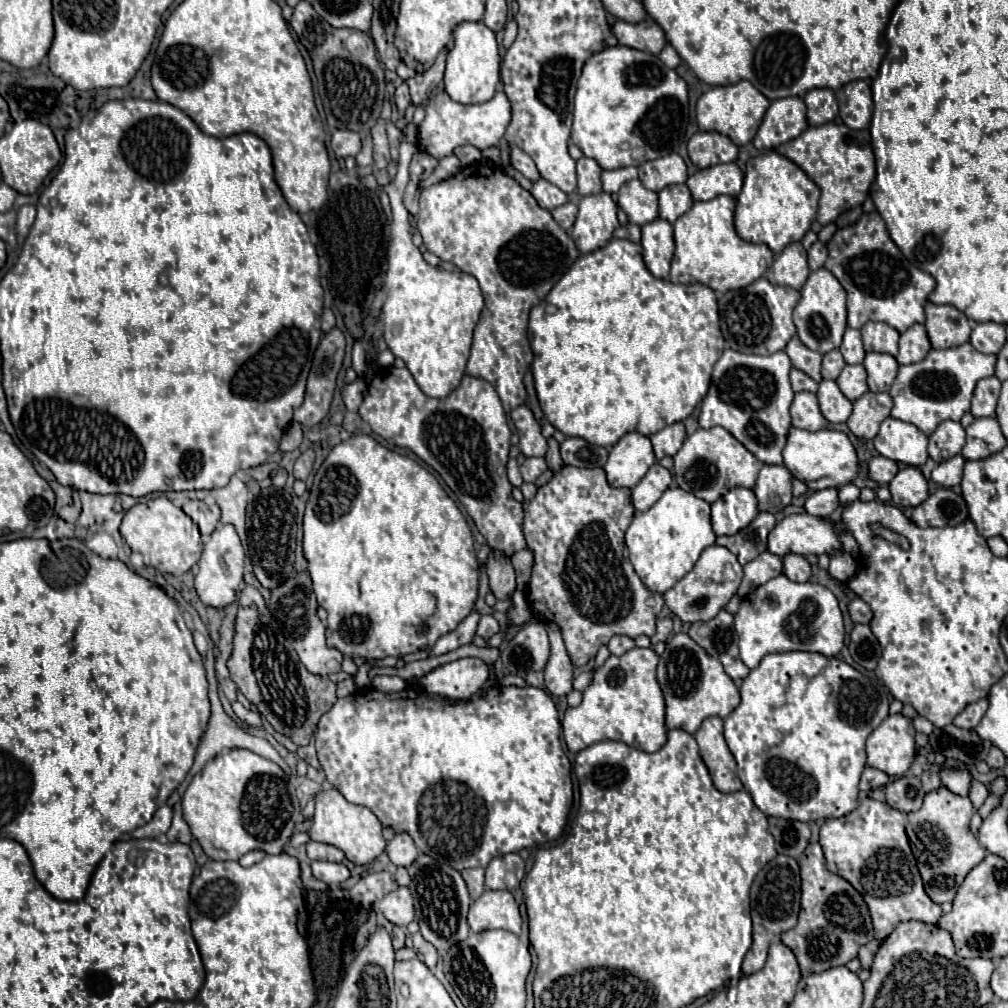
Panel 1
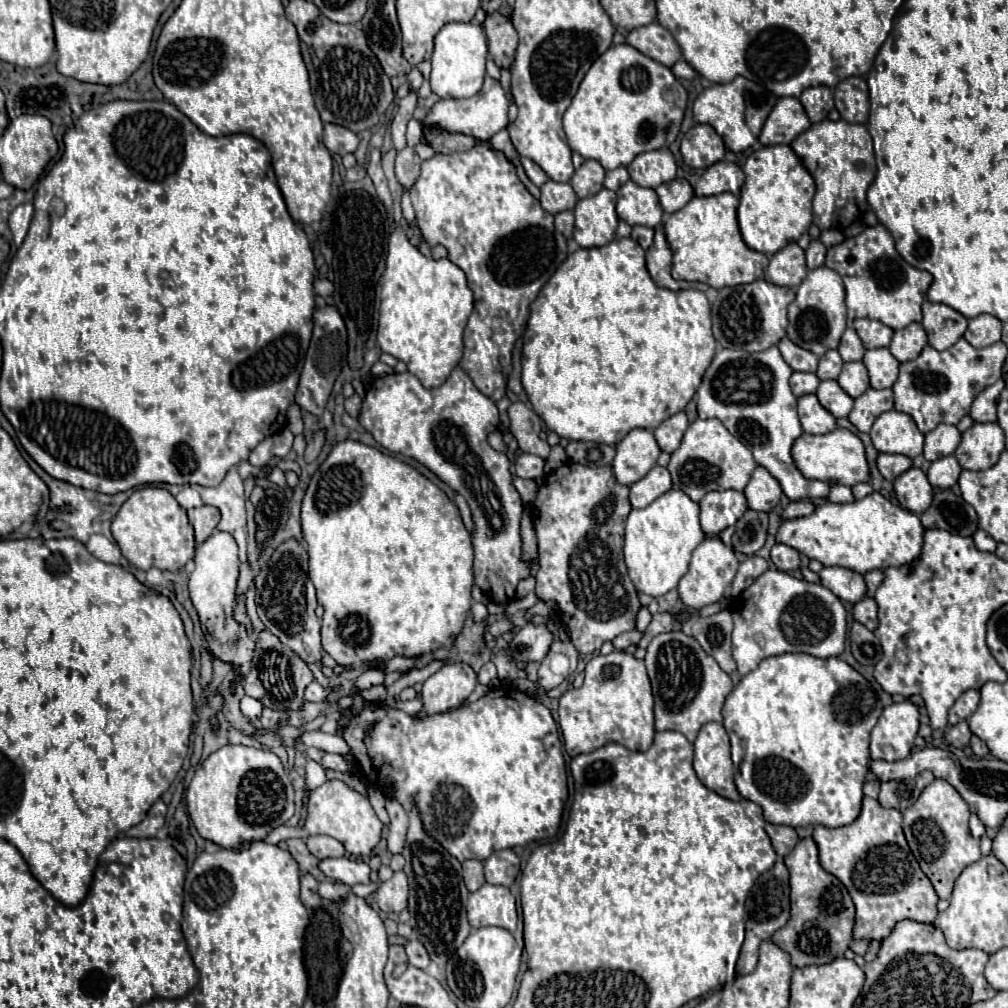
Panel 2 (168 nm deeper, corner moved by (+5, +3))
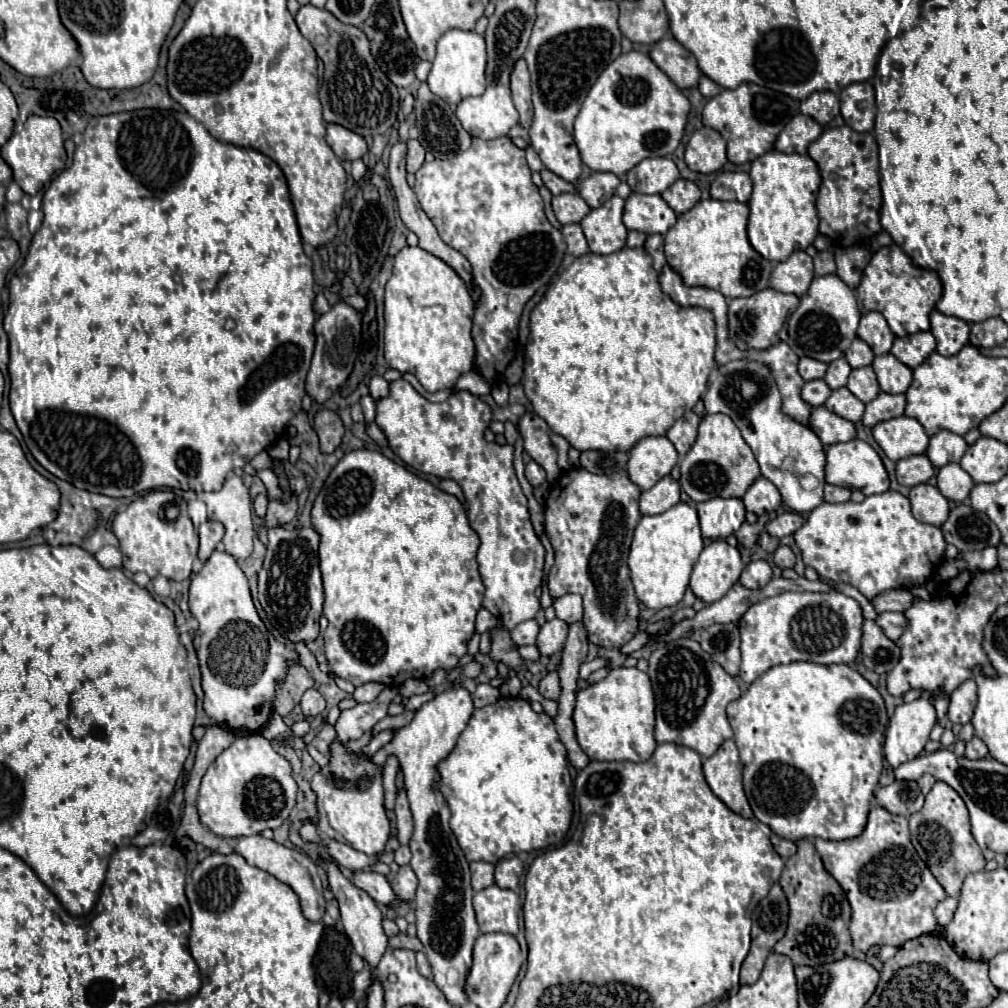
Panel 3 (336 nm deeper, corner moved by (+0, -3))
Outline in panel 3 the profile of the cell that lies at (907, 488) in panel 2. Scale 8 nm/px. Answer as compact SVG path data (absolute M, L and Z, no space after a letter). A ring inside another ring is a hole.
M928 483L912 487L910 503L912 503L914 517L922 523L942 527L942 523L946 521L946 515L950 515L948 499L936 487Z

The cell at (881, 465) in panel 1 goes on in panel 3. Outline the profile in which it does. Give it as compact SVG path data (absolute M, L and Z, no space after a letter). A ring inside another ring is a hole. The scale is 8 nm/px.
M912 455L900 459L896 465L896 479L900 485L920 485L926 483L934 475L934 467L926 455Z

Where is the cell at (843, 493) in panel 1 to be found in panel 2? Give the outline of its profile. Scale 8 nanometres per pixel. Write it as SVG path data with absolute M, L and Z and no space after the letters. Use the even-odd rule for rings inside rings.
M773 345L761 353L719 349L703 375L703 383L695 393L699 417L719 419L733 437L753 453L757 465L765 467L779 483L791 501L821 499L831 489L823 481L809 481L793 469L791 445L803 433L797 417L797 397L789 389L793 369L785 363L779 349Z

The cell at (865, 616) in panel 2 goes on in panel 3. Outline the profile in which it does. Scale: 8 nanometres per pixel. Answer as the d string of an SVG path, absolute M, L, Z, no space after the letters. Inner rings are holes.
M880 613L880 617L876 619L876 623L884 629L884 633L892 641L896 641L904 633L904 629L908 627L904 613Z

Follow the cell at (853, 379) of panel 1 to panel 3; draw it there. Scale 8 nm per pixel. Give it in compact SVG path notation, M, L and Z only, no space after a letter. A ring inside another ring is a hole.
M860 367L860 369L852 369L848 385L846 385L860 401L868 403L872 401L878 393L880 393L880 385L876 381L876 373L872 367Z

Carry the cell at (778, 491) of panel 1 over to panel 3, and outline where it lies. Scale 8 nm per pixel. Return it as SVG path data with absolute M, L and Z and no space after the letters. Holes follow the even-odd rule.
M758 477L750 489L746 491L746 495L742 497L744 505L746 505L746 511L752 511L756 513L758 517L764 517L768 515L770 511L776 511L782 503L780 499L780 491L774 487L774 483L770 483L768 479L764 477Z

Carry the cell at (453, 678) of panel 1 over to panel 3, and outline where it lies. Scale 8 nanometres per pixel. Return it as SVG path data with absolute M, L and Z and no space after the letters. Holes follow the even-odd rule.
M450 689L424 703L410 725L402 727L396 737L374 755L374 763L382 763L394 755L404 771L404 783L408 791L410 809L414 815L414 835L410 839L412 869L418 877L418 893L414 901L418 939L424 943L424 953L430 961L436 987L444 993L448 1003L462 1007L468 997L464 993L466 975L472 967L472 945L480 935L474 907L468 861L454 839L450 829L450 809L442 793L438 791L438 763L450 755L458 735L464 731L474 711L472 695L466 689Z

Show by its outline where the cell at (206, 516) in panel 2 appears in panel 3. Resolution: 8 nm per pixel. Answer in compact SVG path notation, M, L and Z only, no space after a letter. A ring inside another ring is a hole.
M206 521L198 527L200 533L200 551L198 551L198 559L204 563L212 551L216 549L216 545L222 541L224 537L224 527L218 521Z

